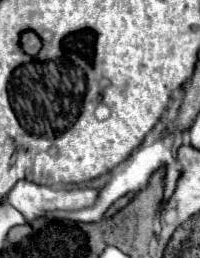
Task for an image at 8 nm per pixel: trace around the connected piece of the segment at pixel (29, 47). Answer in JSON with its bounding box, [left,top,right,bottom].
[20,31,42,55]

